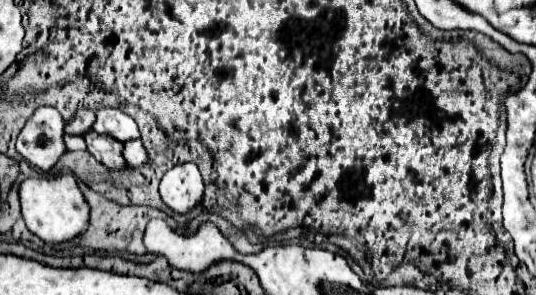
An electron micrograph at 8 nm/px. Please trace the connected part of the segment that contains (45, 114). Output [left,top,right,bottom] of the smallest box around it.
[17,108,67,172]

